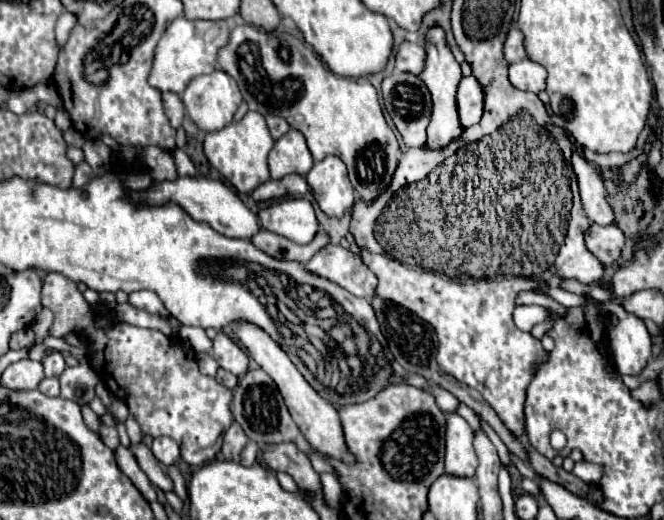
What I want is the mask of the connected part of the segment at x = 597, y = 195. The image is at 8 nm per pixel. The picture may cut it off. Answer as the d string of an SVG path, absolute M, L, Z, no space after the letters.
M575 151L571 163L573 169L577 173L579 179L579 191L581 191L581 203L585 207L587 217L601 225L601 223L611 223L613 217L613 209L607 203L607 191L603 187L603 181L599 177L599 173L595 171L595 167L591 167L583 155L579 155L581 151Z

